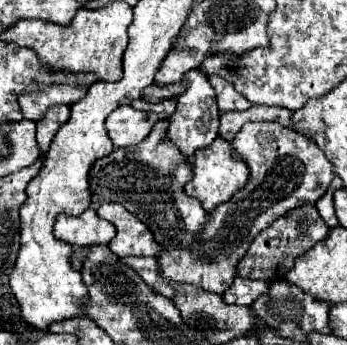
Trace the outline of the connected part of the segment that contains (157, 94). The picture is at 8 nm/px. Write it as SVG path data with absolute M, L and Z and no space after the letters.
M171 84L167 88L157 88L157 86L149 86L145 88L145 94L143 98L145 100L151 100L151 102L159 102L159 100L165 100L165 98L173 98L173 94L181 94L181 90L185 90L185 84Z

